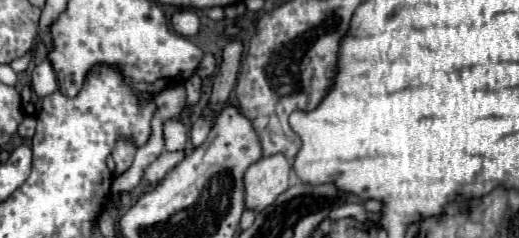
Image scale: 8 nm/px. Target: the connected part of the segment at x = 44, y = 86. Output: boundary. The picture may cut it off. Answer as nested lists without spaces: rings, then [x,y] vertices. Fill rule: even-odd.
[[[47,60],[33,68],[31,86],[33,86],[33,90],[35,90],[35,94],[37,94],[39,98],[45,98],[49,92],[55,92],[55,90],[57,90],[55,72],[53,72],[53,68],[51,68],[51,64],[49,64]]]

